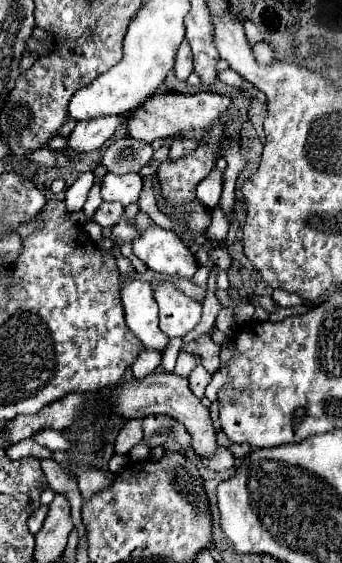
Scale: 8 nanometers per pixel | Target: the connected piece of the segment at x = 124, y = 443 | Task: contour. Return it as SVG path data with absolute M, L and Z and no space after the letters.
M143 418L129 420L127 426L119 432L115 440L115 452L117 454L129 454L129 450L143 440Z

